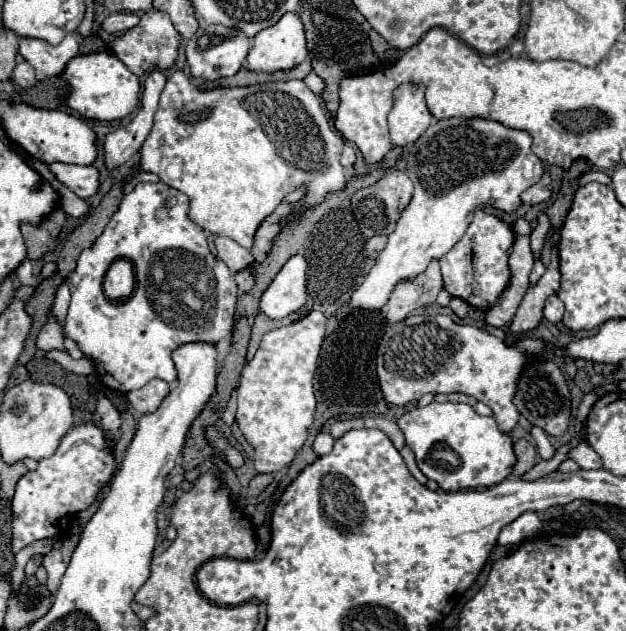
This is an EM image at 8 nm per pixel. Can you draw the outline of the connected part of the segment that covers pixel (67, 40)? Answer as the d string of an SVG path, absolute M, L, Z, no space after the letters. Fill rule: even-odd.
M67 34L61 44L51 46L45 40L37 38L21 38L19 44L19 54L35 68L37 78L49 78L49 76L59 76L65 68L65 64L77 56L79 52L79 42L75 34Z

